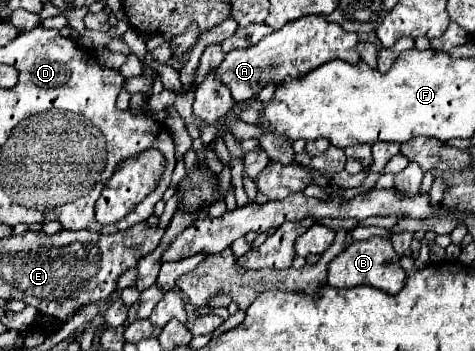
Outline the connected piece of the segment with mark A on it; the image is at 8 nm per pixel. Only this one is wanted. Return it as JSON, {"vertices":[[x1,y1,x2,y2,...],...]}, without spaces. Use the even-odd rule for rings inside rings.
{"vertices":[[306,16,296,22,288,22,288,26,264,36,256,46,244,50,232,50,226,54,224,62,216,68,216,80,226,84,232,90,234,100,248,100,258,94,268,82,280,84,286,76,298,78,316,66,340,58,350,64,358,64,360,56,356,52,358,36,342,30,342,26,328,22,324,16]]}

